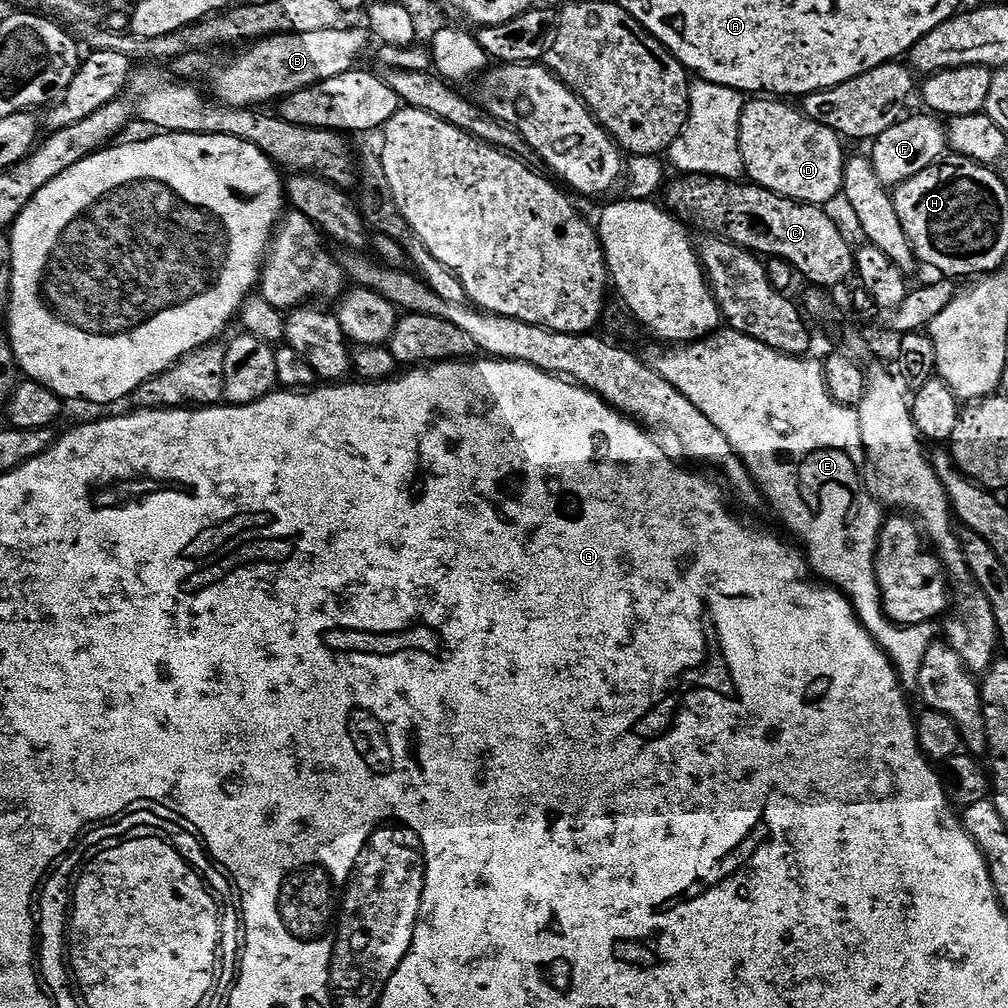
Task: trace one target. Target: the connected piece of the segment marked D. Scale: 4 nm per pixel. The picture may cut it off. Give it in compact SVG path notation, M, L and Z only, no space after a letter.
M752 98L747 101L740 115L740 153L742 154L742 162L744 163L744 170L747 179L751 183L757 184L760 188L770 190L779 196L785 196L791 200L797 200L803 204L818 204L821 206L828 206L835 196L841 195L844 186L844 162L846 159L845 145L842 143L841 137L836 135L834 130L830 130L826 126L822 126L818 122L814 122L809 116L805 116L799 107L791 108L791 103L785 102L780 98Z

